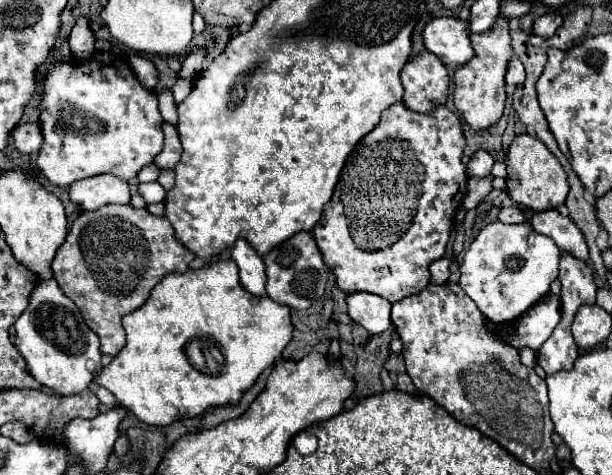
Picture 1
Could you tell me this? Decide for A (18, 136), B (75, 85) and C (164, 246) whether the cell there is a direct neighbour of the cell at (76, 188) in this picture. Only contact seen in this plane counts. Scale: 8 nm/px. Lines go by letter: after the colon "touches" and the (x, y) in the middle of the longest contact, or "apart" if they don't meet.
A: apart
B: touches (97, 174)
C: touches (103, 206)

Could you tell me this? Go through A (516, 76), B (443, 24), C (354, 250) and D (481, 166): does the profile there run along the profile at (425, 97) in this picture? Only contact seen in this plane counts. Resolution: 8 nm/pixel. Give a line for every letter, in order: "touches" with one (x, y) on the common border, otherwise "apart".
A: apart
B: touches (439, 58)
C: touches (420, 111)
D: apart

